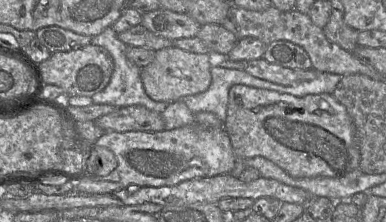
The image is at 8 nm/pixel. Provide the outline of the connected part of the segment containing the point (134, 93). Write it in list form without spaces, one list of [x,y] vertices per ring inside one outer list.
[[[105,28],[91,39],[91,43],[105,48],[112,57],[113,71],[108,85],[91,97],[93,104],[108,104],[116,108],[141,105],[162,114],[168,103],[152,100],[143,88],[140,69],[126,57],[127,45],[118,39],[117,33]]]

